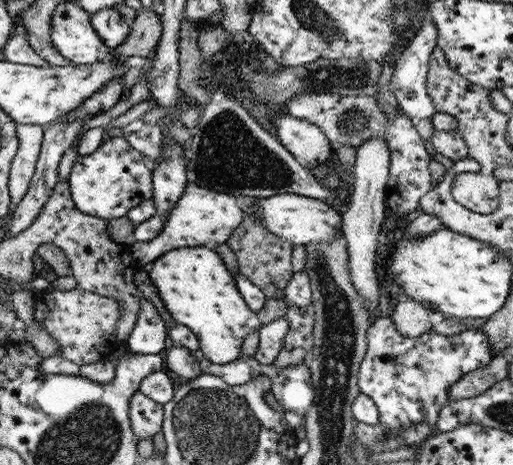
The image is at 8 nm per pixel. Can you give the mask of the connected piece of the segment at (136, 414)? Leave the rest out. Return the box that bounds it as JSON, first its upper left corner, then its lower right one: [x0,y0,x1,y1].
[130,390,163,443]

